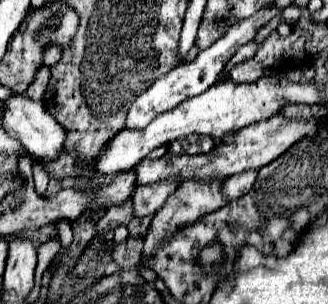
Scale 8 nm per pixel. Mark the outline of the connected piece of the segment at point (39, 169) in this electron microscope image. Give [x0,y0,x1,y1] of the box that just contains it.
[33,163,50,196]

